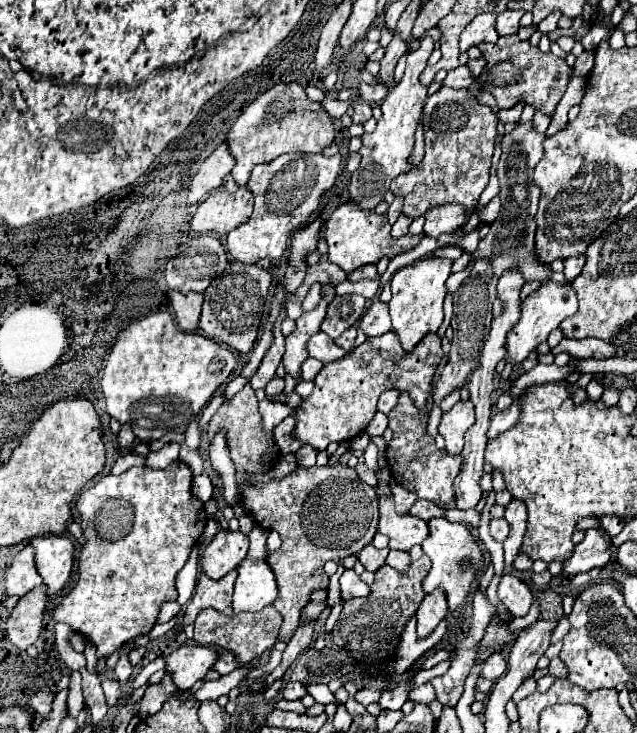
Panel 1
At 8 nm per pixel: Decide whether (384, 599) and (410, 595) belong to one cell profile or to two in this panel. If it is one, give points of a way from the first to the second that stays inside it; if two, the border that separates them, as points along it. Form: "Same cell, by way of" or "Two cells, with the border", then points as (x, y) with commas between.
Same cell, by way of (407, 590)

